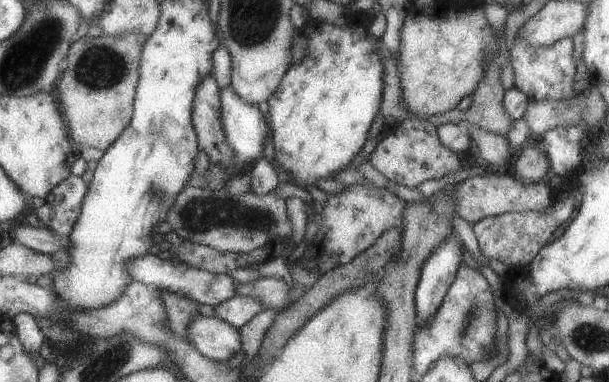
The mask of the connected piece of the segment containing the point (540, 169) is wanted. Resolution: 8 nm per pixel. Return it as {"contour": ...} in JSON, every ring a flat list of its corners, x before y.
{"contour":[[537,141,530,143,516,161,516,176,526,182,539,182,550,176,550,164,543,147]]}

